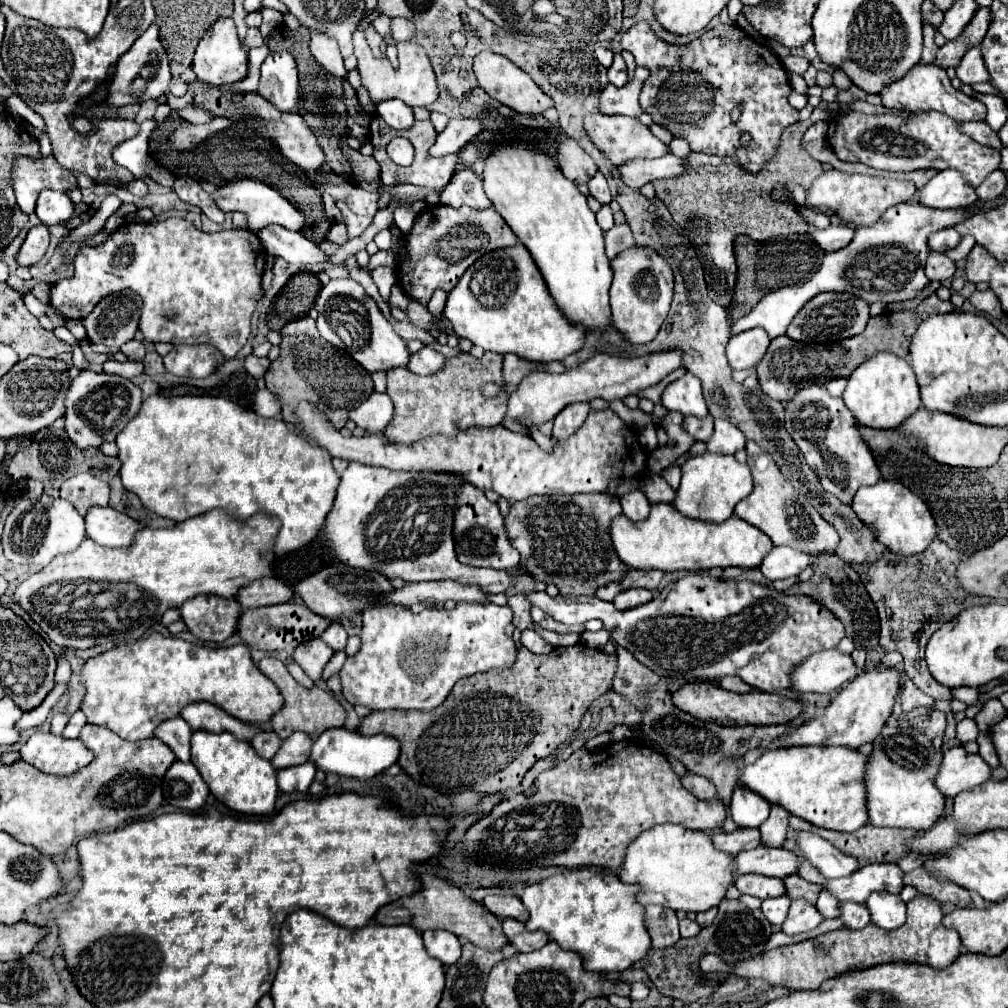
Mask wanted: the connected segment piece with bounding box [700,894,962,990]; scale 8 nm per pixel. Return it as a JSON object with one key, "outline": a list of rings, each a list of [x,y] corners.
{"outline":[[[918,894],[908,902],[908,918],[904,926],[896,930],[882,930],[876,924],[868,924],[866,928],[860,930],[838,928],[798,944],[762,952],[760,956],[736,962],[732,968],[724,964],[720,956],[708,954],[700,958],[700,968],[704,972],[736,974],[744,980],[760,978],[772,986],[784,986],[790,990],[816,990],[824,980],[836,978],[848,970],[868,968],[884,962],[918,962],[932,968],[946,968],[960,954],[962,942],[956,930],[946,930],[942,926],[942,916],[944,916],[942,906],[934,898]]]}

